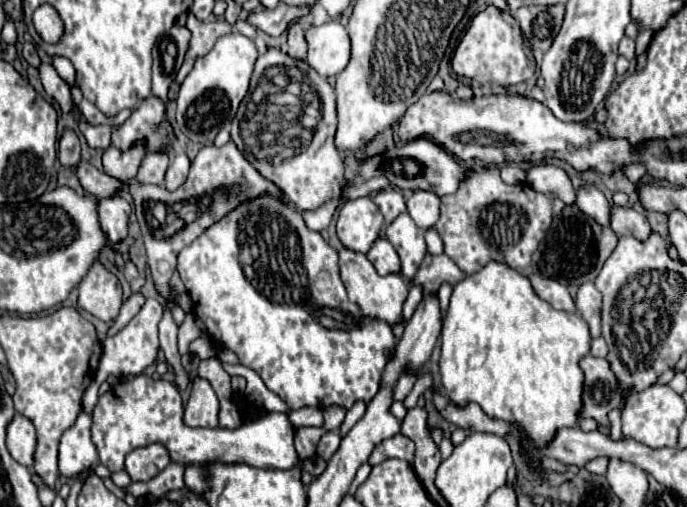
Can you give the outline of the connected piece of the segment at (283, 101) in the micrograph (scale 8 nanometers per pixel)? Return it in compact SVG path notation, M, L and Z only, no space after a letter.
M268 50L256 60L250 90L232 124L232 140L246 160L266 180L278 184L284 196L304 212L340 196L346 186L342 156L334 146L334 102L332 86L320 80L316 72L308 72L302 60L280 54L280 50Z

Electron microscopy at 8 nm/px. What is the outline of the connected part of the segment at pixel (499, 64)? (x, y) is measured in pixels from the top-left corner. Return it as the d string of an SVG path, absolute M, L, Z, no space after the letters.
M490 4L486 6L486 10L482 10L470 20L470 26L466 28L462 40L452 54L450 66L456 76L480 84L494 82L502 88L508 88L532 78L532 74L536 72L536 58L528 48L514 16L508 10L498 10L494 4Z

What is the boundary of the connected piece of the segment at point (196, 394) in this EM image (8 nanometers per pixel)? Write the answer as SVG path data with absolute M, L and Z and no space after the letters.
M204 380L192 384L192 394L184 408L186 426L192 428L216 428L218 426L218 398L212 386Z

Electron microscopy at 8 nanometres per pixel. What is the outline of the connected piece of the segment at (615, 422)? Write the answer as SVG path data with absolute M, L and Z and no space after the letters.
M622 398L622 404L608 414L608 418L610 418L610 438L612 438L612 440L622 440L622 438L626 438L626 436L622 436L622 422L620 422L620 414L622 414L624 400L626 400L626 398Z

